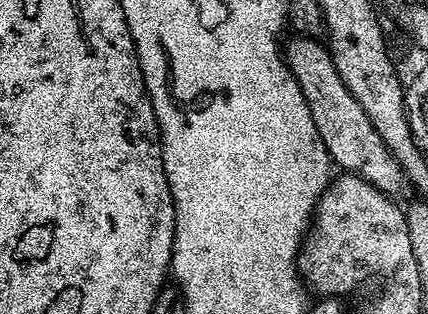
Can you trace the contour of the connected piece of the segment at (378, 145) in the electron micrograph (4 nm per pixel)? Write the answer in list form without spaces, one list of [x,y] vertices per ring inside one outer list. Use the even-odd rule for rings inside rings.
[[[294,35],[290,44],[283,48],[285,65],[290,74],[299,82],[299,90],[307,102],[307,110],[311,110],[311,118],[315,122],[315,130],[329,152],[330,161],[341,167],[345,174],[361,176],[380,192],[394,198],[400,197],[401,187],[406,187],[407,177],[399,166],[399,162],[387,150],[383,138],[379,138],[379,130],[371,126],[371,118],[367,118],[367,110],[355,102],[351,90],[343,86],[343,78],[335,70],[335,62],[328,47],[320,39],[310,36]]]

